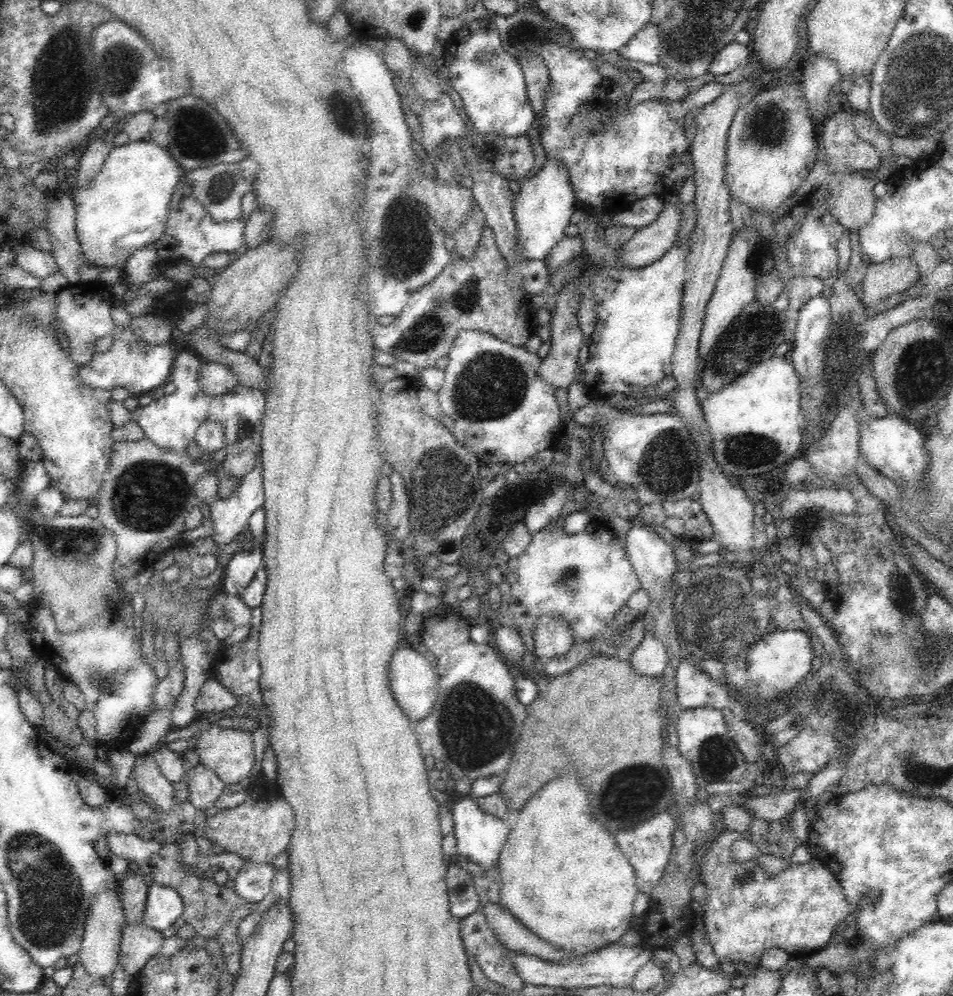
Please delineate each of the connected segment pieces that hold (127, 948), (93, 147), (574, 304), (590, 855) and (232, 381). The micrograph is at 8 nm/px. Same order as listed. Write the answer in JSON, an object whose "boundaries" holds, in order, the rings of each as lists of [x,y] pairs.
{"boundaries":[[[[126,923],[120,943],[117,963],[122,965],[127,975],[134,978],[155,954],[160,953],[164,934],[139,923]]],[[[94,135],[90,138],[92,144],[88,144],[88,148],[84,150],[82,158],[79,159],[78,176],[76,176],[74,188],[88,186],[88,182],[92,182],[92,178],[96,178],[96,174],[100,172],[114,148],[112,140],[108,140],[108,144],[104,144],[104,140],[94,140],[94,138],[96,138]]],[[[576,279],[572,284],[566,286],[566,290],[562,290],[556,297],[556,308],[551,313],[551,326],[555,331],[551,334],[551,349],[548,354],[542,359],[538,374],[542,381],[552,385],[554,388],[568,388],[576,379],[579,372],[577,363],[580,345],[585,338],[584,332],[578,328],[577,310],[579,307],[579,281]]],[[[560,776],[548,782],[544,788],[541,788],[528,802],[515,813],[516,821],[512,830],[509,832],[508,838],[502,847],[497,862],[496,873],[501,882],[499,889],[500,904],[504,905],[515,917],[528,928],[530,933],[536,934],[542,941],[548,942],[550,945],[564,951],[569,956],[583,955],[600,950],[600,948],[617,943],[620,937],[630,928],[633,927],[631,922],[632,904],[639,893],[637,884],[635,883],[634,867],[628,862],[626,855],[616,846],[616,840],[610,836],[610,832],[606,832],[604,826],[600,826],[594,818],[592,818],[592,808],[588,802],[588,792],[584,788],[584,784],[580,782],[580,778],[576,776]]],[[[214,361],[201,364],[197,381],[200,390],[210,395],[222,395],[238,385],[235,374],[227,366]]]]}

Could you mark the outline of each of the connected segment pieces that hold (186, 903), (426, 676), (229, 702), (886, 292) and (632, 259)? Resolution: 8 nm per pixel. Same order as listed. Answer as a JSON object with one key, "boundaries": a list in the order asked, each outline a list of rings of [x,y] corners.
{"boundaries":[[[[286,867],[276,868],[274,874],[274,888],[260,902],[248,902],[242,898],[235,887],[219,886],[213,879],[206,880],[198,872],[190,874],[190,869],[186,870],[186,896],[182,896],[183,913],[181,918],[194,928],[196,935],[205,938],[216,938],[222,946],[223,960],[226,964],[226,971],[236,977],[241,966],[241,950],[243,943],[238,937],[238,925],[243,918],[252,912],[266,912],[268,908],[274,906],[276,900],[280,898],[289,898],[291,891],[291,870]]],[[[397,647],[388,662],[388,682],[396,702],[410,720],[422,720],[432,710],[438,694],[438,681],[430,662],[412,647]]],[[[216,679],[205,682],[203,689],[195,700],[195,708],[200,712],[222,712],[234,708],[239,703],[239,697],[222,686]]],[[[910,252],[867,266],[861,301],[865,307],[878,304],[904,290],[912,289],[921,276]]],[[[665,201],[658,218],[648,226],[636,229],[632,238],[617,250],[620,267],[642,268],[660,260],[674,245],[680,228],[680,212],[678,205]]]]}

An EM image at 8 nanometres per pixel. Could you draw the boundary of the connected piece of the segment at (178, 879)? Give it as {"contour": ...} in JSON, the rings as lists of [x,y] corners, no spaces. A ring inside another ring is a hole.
{"contour":[[[177,843],[162,845],[148,863],[150,876],[156,884],[175,887],[184,882],[184,868],[180,866]]]}

